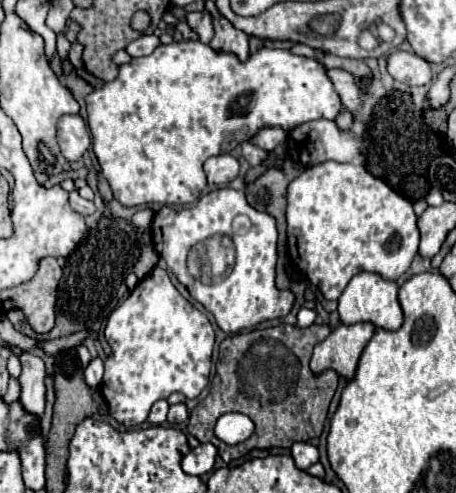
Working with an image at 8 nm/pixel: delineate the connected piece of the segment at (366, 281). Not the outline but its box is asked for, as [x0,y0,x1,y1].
[338,272,402,330]

